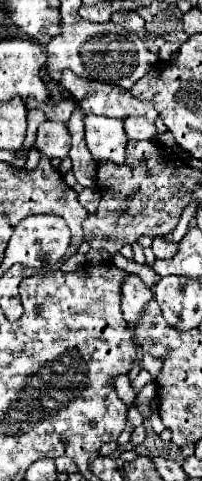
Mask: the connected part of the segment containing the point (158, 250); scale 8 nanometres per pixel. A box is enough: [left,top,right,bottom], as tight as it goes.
[151,237,177,259]

